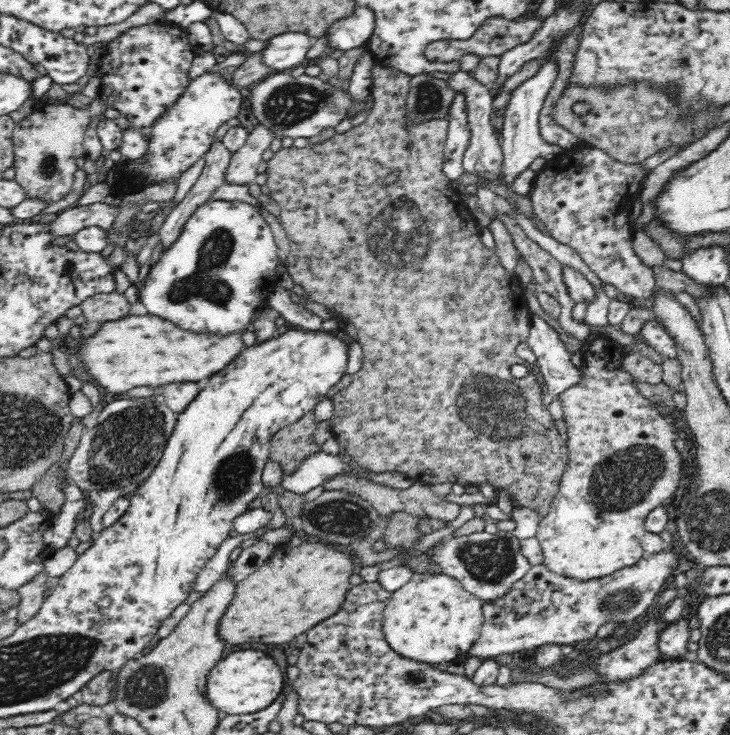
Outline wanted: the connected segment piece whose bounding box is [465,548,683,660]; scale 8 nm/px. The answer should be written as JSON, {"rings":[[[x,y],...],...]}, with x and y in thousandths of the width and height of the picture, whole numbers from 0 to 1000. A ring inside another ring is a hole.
{"rings":[[[907,748],[901,754],[885,755],[874,762],[874,766],[863,771],[852,773],[836,784],[808,789],[786,789],[759,781],[742,766],[730,770],[708,789],[701,803],[677,816],[677,819],[660,820],[663,846],[655,871],[647,876],[647,882],[638,887],[638,894],[658,894],[664,897],[695,897],[703,887],[733,883],[745,878],[785,878],[796,871],[812,868],[822,852],[833,845],[845,852],[852,846],[866,846],[874,838],[879,838],[888,824],[896,819],[896,814],[907,804],[907,796],[912,788],[929,771],[929,762],[934,754],[926,754],[916,748]]]}

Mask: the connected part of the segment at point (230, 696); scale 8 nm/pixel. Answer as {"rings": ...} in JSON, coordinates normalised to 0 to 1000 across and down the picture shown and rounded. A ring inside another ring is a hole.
{"rings":[[[355,883],[326,884],[301,898],[285,917],[284,948],[299,967],[315,971],[348,971],[367,963],[386,941],[386,914],[381,903]]]}

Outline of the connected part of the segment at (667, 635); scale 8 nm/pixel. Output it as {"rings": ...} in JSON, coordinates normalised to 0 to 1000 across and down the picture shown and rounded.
{"rings":[[[937,835],[926,846],[916,848],[904,863],[901,882],[915,898],[937,895],[942,884],[947,857],[942,842],[942,835]]]}

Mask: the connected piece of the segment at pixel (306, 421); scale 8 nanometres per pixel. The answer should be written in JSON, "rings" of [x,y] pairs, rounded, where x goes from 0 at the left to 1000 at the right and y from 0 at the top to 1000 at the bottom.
{"rings":[[[422,559],[411,571],[385,582],[371,596],[368,626],[384,630],[389,645],[403,642],[421,620],[440,612],[438,607],[430,601],[432,585],[430,562],[429,559]]]}

